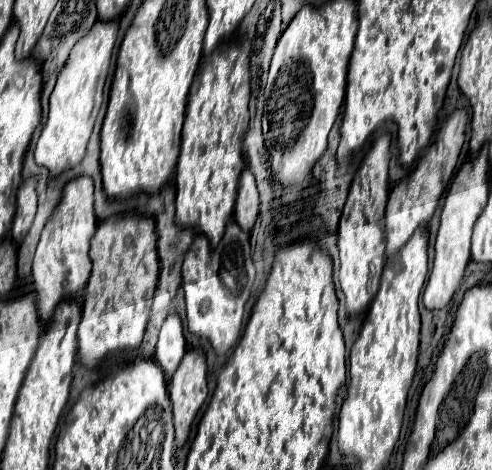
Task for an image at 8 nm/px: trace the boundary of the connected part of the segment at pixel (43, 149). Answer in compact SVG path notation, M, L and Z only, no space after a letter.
M100 23L76 43L64 69L58 75L58 83L50 95L50 113L42 135L36 145L36 163L44 165L50 171L50 177L60 175L64 169L78 165L86 153L86 145L96 121L96 115L102 105L104 81L110 67L112 49L118 37L118 23Z

